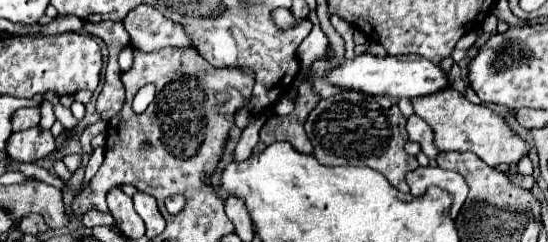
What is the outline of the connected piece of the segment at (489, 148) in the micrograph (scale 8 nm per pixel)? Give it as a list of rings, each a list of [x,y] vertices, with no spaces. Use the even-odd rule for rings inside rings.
[[[453,84],[445,86],[441,92],[413,98],[411,104],[413,104],[415,114],[421,116],[431,126],[431,130],[435,134],[433,142],[443,152],[447,152],[447,150],[473,152],[489,166],[519,162],[519,158],[529,152],[529,144],[525,140],[521,140],[507,126],[507,122],[501,116],[497,116],[483,104],[471,104],[461,92],[457,92],[453,88]]]

